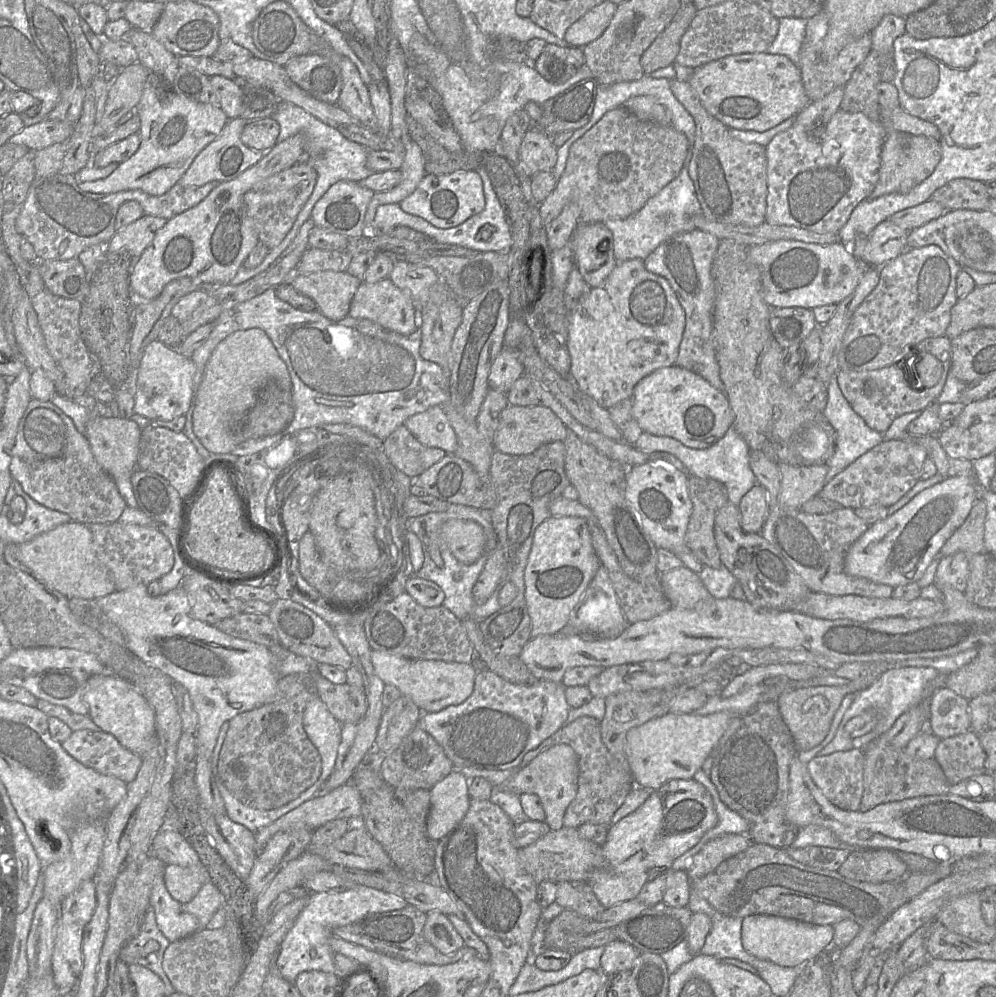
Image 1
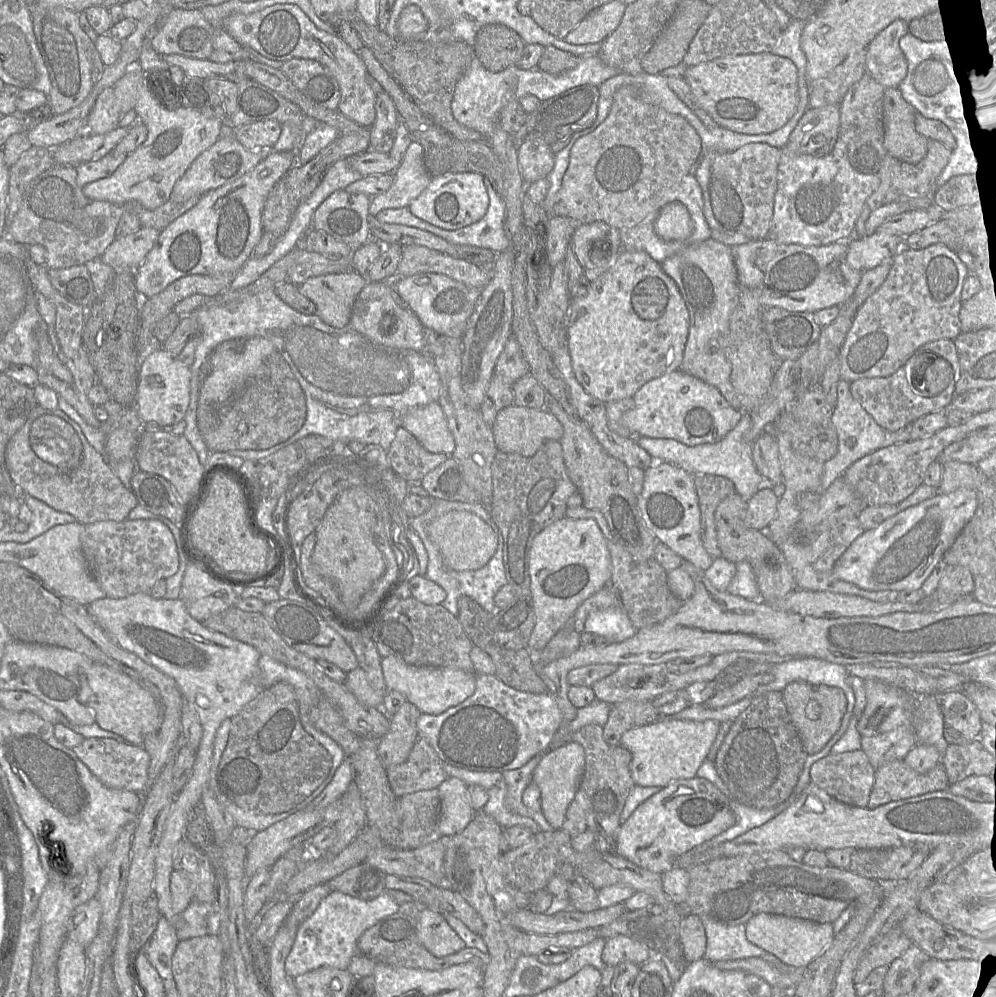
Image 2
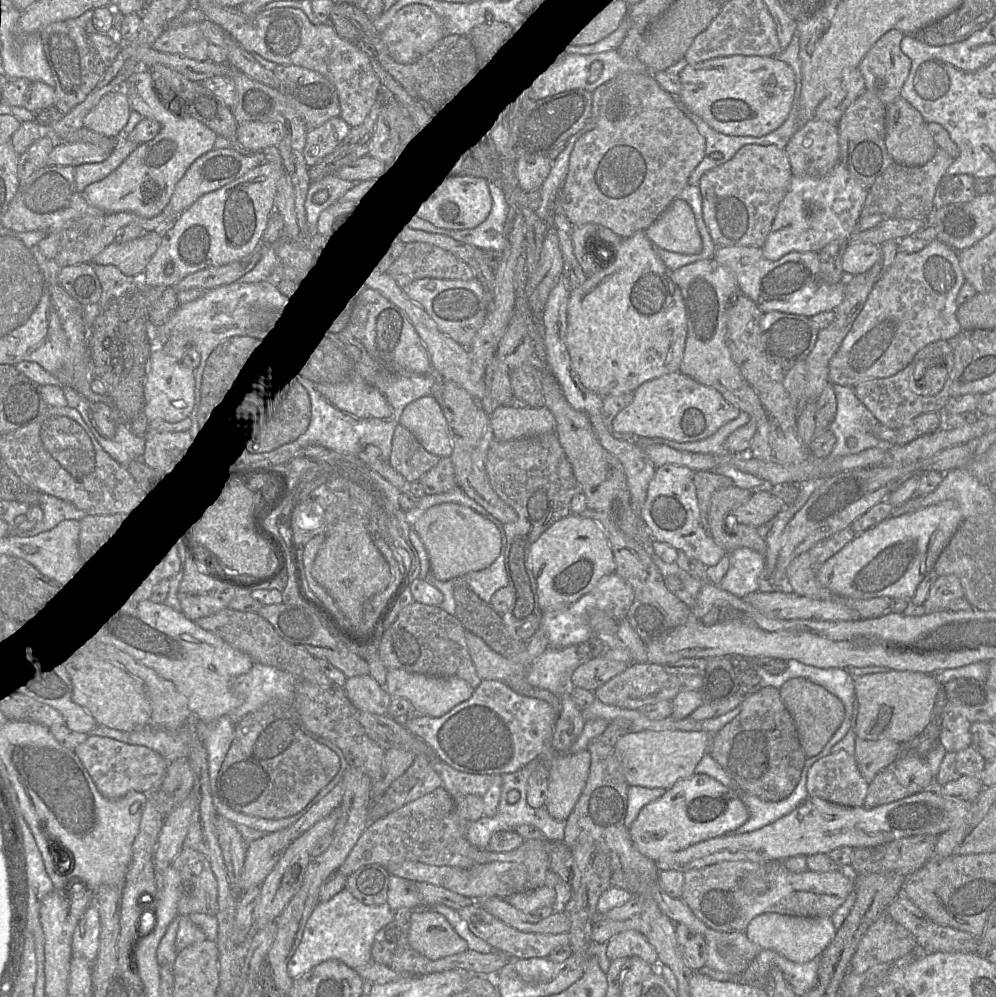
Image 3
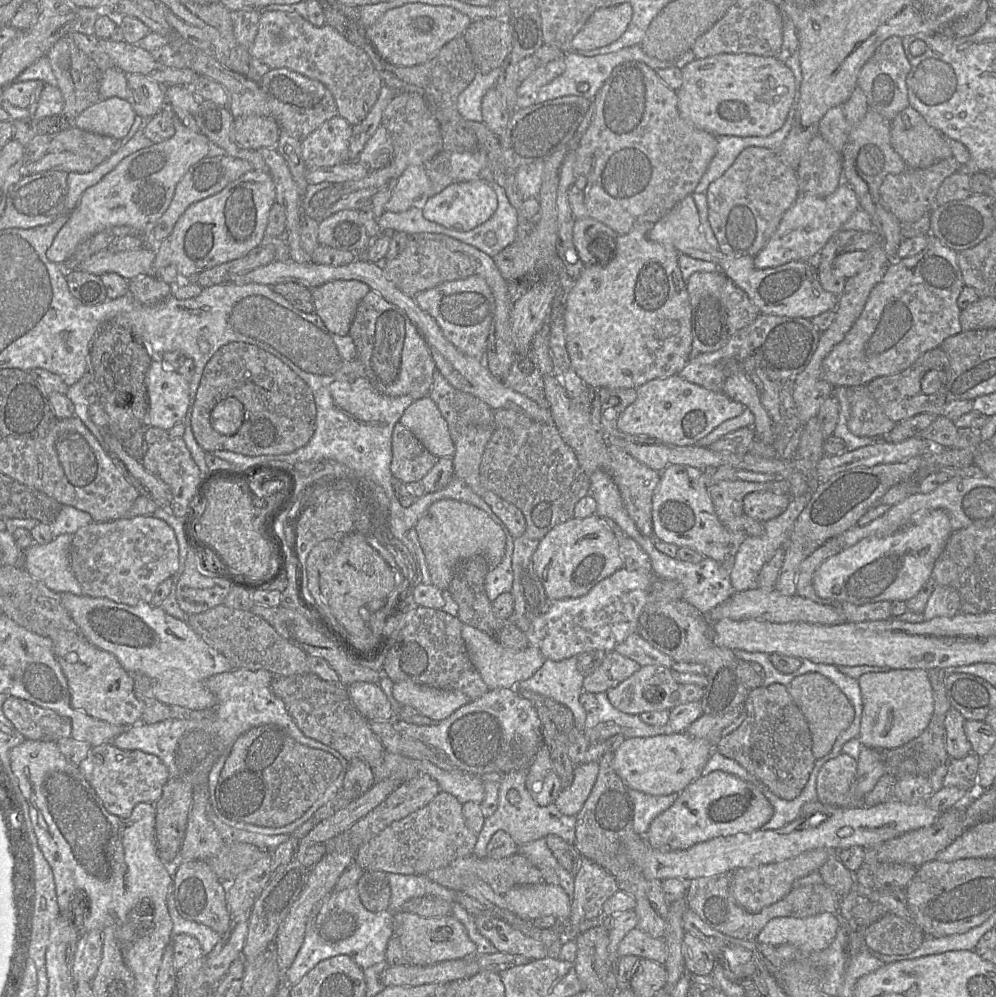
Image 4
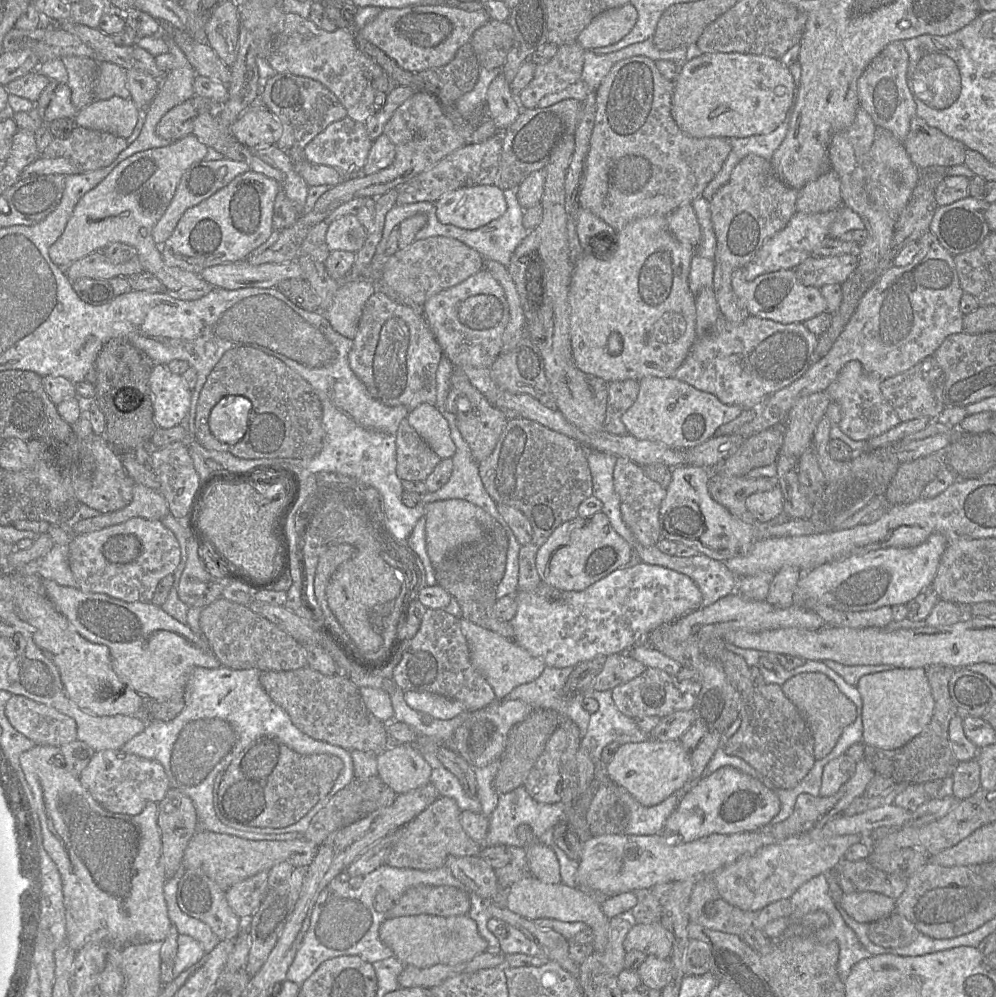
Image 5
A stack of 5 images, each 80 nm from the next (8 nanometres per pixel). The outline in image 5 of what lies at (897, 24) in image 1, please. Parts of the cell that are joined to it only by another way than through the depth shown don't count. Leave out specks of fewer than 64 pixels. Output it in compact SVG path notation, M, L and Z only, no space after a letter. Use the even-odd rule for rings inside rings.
M893 41L870 62L857 83L859 106L869 113L876 127L889 130L902 143L909 133L911 120L917 116L906 80L908 64L903 42Z

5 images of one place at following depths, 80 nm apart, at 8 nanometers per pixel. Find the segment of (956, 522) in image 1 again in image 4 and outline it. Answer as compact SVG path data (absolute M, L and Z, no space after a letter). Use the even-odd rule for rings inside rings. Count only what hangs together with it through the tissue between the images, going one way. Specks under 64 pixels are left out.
M942 509L927 511L891 535L864 538L855 545L846 547L823 561L813 574L813 588L822 599L848 602L855 605L885 600L891 602L910 600L931 577L934 564L952 532L950 518L946 511Z

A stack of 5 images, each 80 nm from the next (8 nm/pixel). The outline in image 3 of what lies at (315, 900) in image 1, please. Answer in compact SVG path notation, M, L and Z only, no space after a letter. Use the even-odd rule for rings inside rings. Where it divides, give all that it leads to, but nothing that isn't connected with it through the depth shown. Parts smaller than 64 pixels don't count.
M390 875L387 902L381 905L365 905L345 888L328 901L319 902L307 920L298 948L289 960L287 969L291 978L295 980L326 960L339 960L354 970L371 963L374 937L392 921L396 910L424 906L414 882Z

